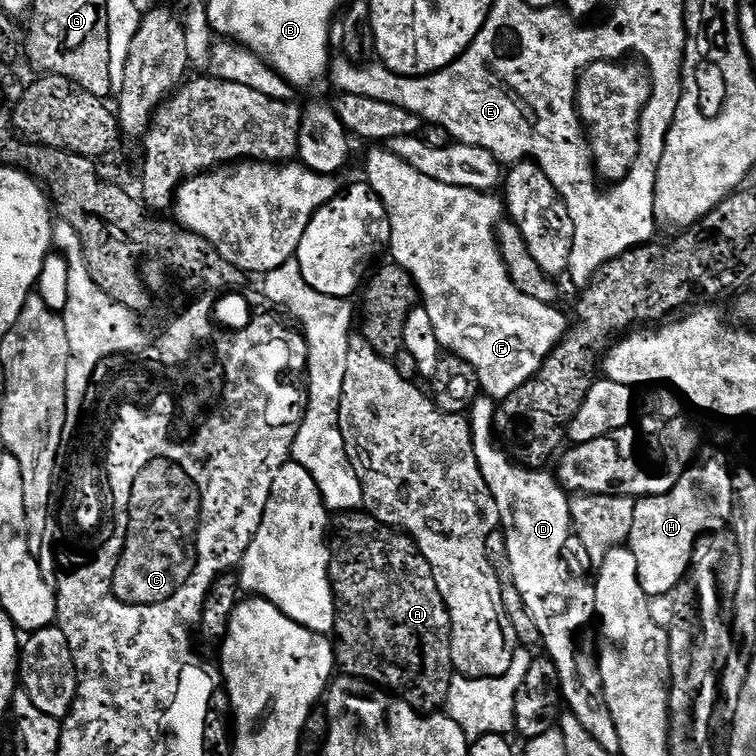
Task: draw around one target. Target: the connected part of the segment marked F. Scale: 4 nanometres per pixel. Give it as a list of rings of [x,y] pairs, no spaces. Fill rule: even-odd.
[[[372,146],[369,148],[372,149],[369,150],[368,157],[364,160],[364,172],[368,175],[365,176],[367,184],[378,194],[378,198],[382,198],[388,211],[391,259],[398,266],[402,266],[402,270],[406,270],[410,274],[410,278],[414,278],[422,307],[426,310],[426,314],[430,314],[430,323],[434,326],[434,334],[438,338],[441,349],[445,353],[459,357],[460,360],[470,362],[470,366],[474,366],[483,395],[490,396],[497,402],[505,400],[510,394],[514,394],[514,390],[518,390],[518,386],[525,384],[544,365],[548,355],[560,345],[561,340],[564,339],[564,333],[570,327],[569,317],[567,320],[559,312],[559,307],[546,302],[538,302],[538,298],[529,298],[526,294],[522,294],[522,290],[518,290],[518,286],[514,286],[514,282],[506,270],[506,262],[500,253],[500,243],[496,241],[496,229],[499,228],[500,221],[506,216],[506,204],[501,197],[499,200],[492,192],[479,192],[473,188],[446,186],[446,182],[434,182],[434,178],[426,178],[426,174],[414,170],[414,166],[410,166],[401,156],[394,154],[391,147]]]

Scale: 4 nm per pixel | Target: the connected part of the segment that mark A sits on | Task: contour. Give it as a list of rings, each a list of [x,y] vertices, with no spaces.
[[[357,510],[335,517],[330,528],[330,578],[332,592],[336,595],[336,631],[334,633],[334,647],[336,649],[336,663],[339,671],[345,676],[352,676],[355,680],[363,680],[381,690],[387,690],[397,697],[406,698],[408,705],[421,714],[436,714],[447,705],[450,694],[450,682],[454,675],[452,666],[452,623],[448,607],[444,605],[442,594],[438,594],[438,582],[434,582],[434,574],[430,562],[426,562],[424,555],[418,550],[415,540],[403,530],[391,528],[368,515],[367,511]]]

